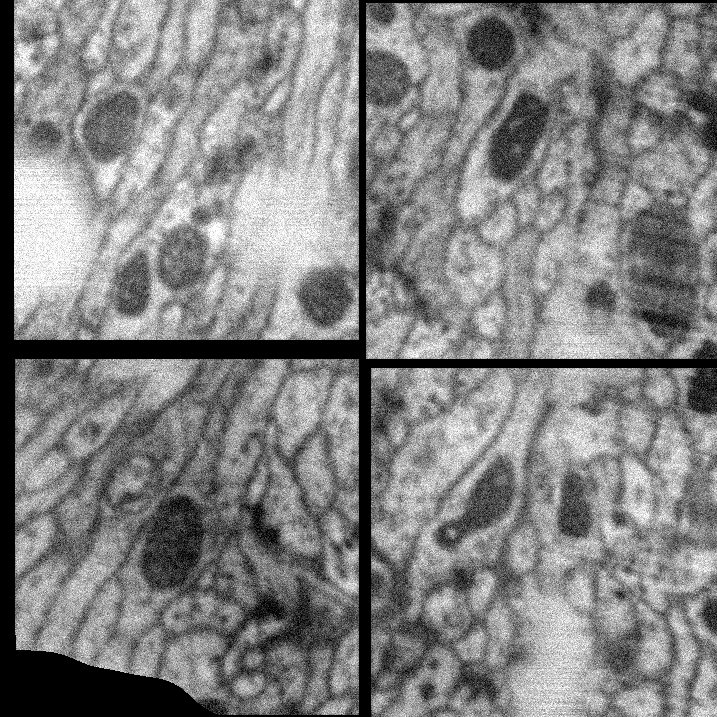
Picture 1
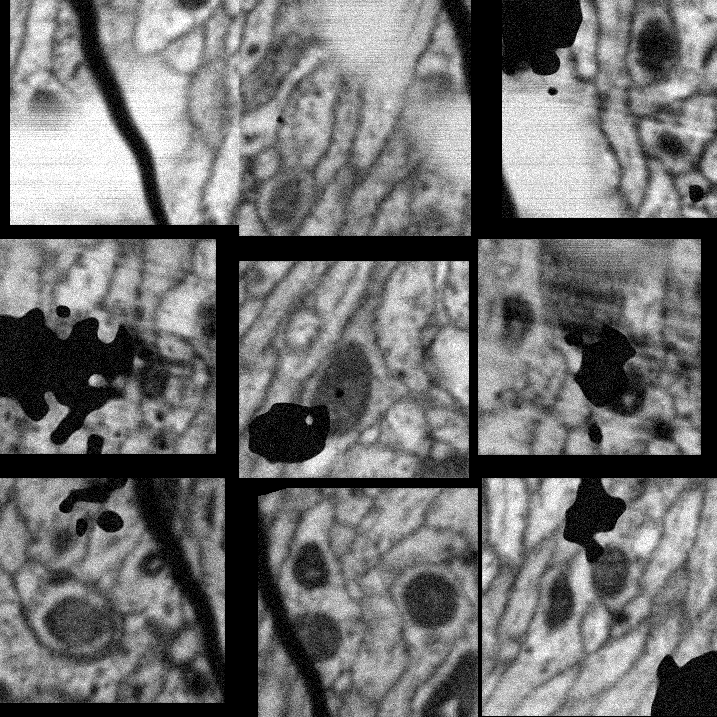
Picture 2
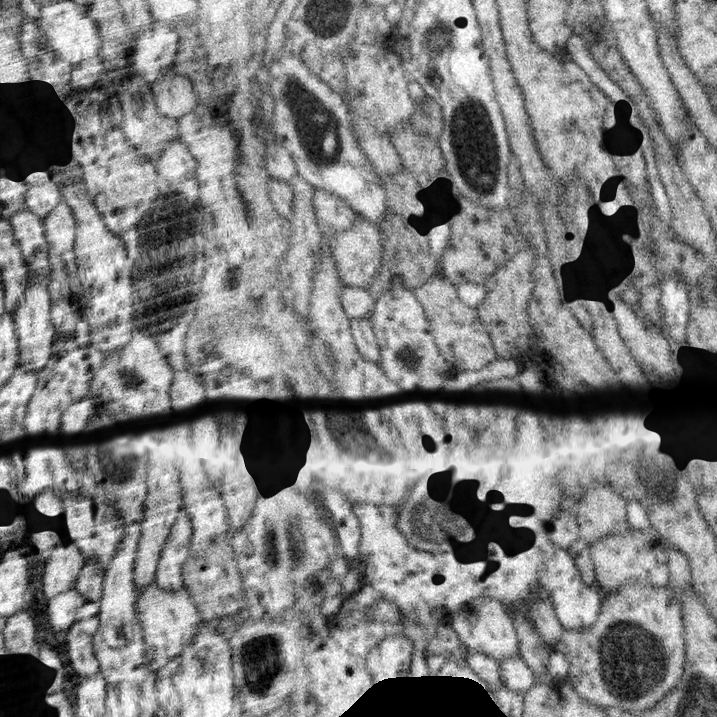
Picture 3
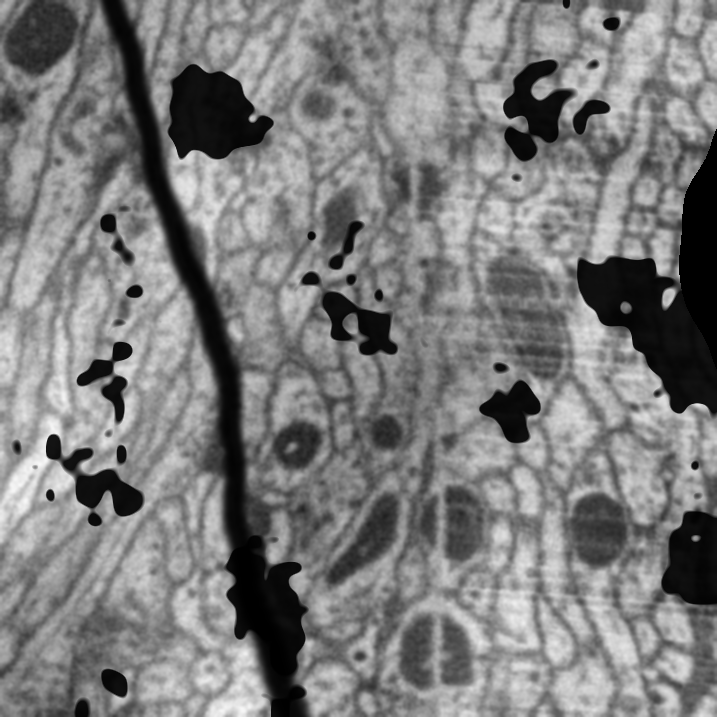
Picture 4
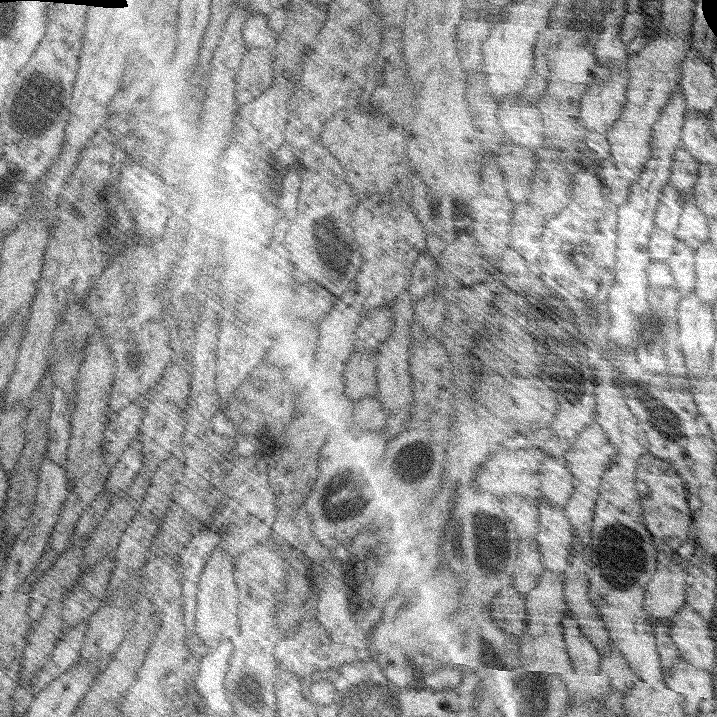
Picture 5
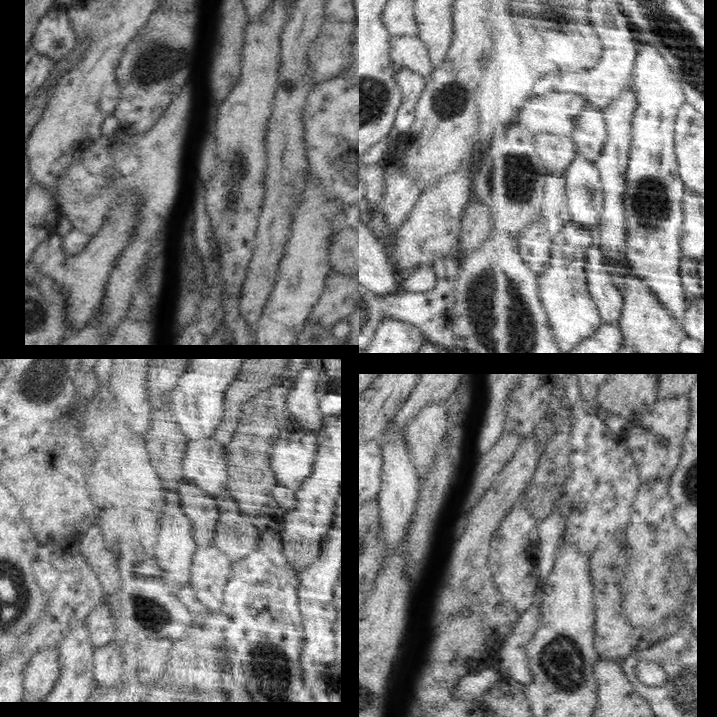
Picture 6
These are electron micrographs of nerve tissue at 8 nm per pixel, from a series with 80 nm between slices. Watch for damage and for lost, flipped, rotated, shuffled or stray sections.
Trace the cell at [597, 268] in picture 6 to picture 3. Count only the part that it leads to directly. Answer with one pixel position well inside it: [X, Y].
[166, 576]

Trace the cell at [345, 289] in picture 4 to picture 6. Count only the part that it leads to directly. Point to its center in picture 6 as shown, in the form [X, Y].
[43, 670]

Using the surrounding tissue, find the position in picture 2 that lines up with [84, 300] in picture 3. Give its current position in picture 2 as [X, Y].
[671, 319]

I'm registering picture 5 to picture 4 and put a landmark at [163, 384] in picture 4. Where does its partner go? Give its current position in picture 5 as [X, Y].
[157, 450]

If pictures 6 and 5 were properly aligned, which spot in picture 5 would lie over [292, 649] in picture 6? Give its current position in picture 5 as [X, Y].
[611, 293]

